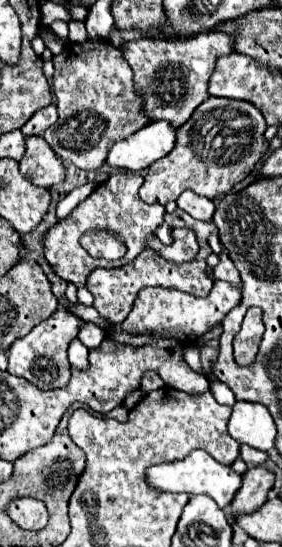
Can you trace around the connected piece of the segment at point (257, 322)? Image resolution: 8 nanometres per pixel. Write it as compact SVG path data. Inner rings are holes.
M249 308L247 314L245 314L241 332L233 340L235 362L239 366L249 366L255 360L263 330L265 330L265 326L263 326L263 318L261 318L261 310L259 308Z

